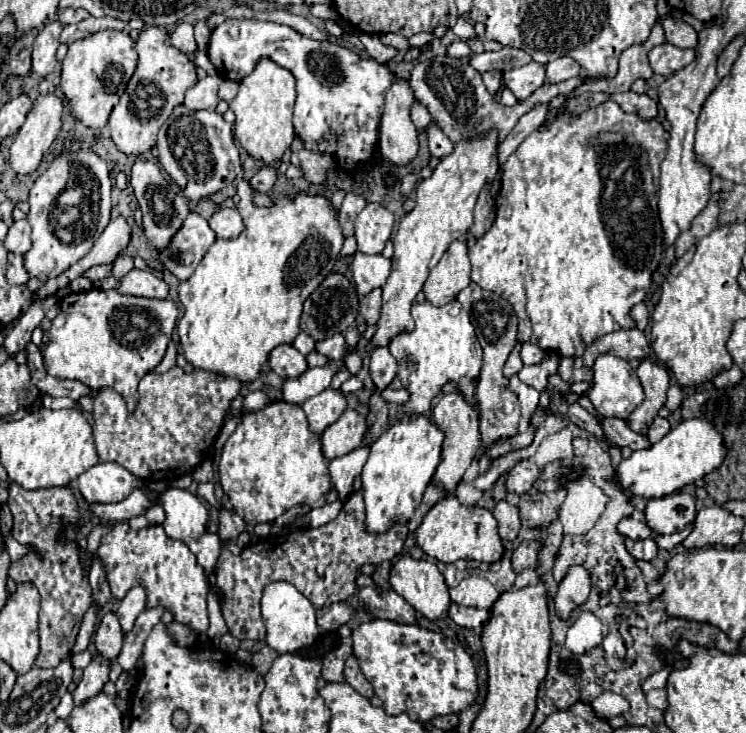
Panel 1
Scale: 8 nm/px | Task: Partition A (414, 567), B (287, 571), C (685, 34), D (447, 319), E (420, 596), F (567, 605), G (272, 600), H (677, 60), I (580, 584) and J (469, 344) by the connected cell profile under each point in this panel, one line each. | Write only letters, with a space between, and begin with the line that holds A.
A E
B
C
D J
F I
G
H

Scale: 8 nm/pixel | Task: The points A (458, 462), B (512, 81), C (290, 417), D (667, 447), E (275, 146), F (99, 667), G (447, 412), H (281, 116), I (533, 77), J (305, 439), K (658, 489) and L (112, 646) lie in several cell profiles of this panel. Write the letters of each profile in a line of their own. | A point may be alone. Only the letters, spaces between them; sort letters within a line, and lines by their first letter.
A G
B I
C J
D K
E H
F
L

